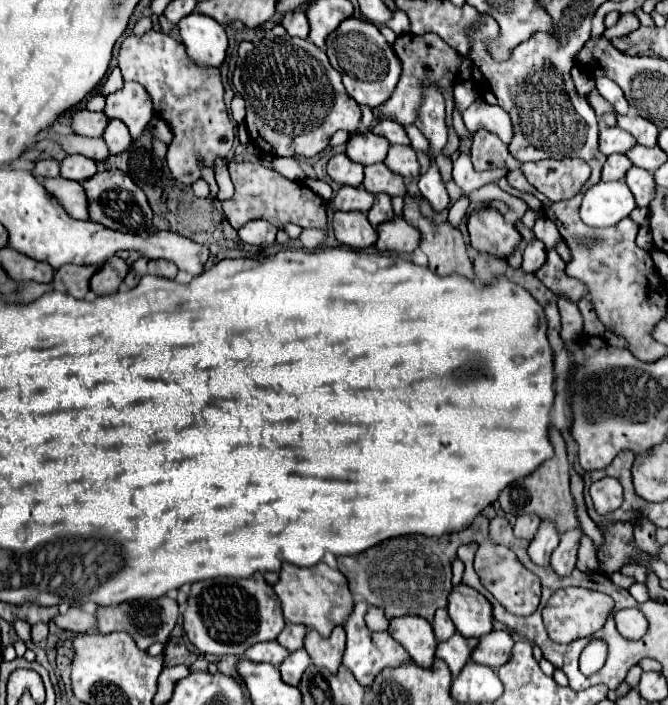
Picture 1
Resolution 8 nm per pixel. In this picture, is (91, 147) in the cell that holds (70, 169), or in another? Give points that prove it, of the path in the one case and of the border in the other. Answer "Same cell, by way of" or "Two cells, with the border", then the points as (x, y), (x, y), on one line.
Two cells, with the border (68, 155), (81, 155), (90, 158), (92, 161), (95, 161), (100, 165)

